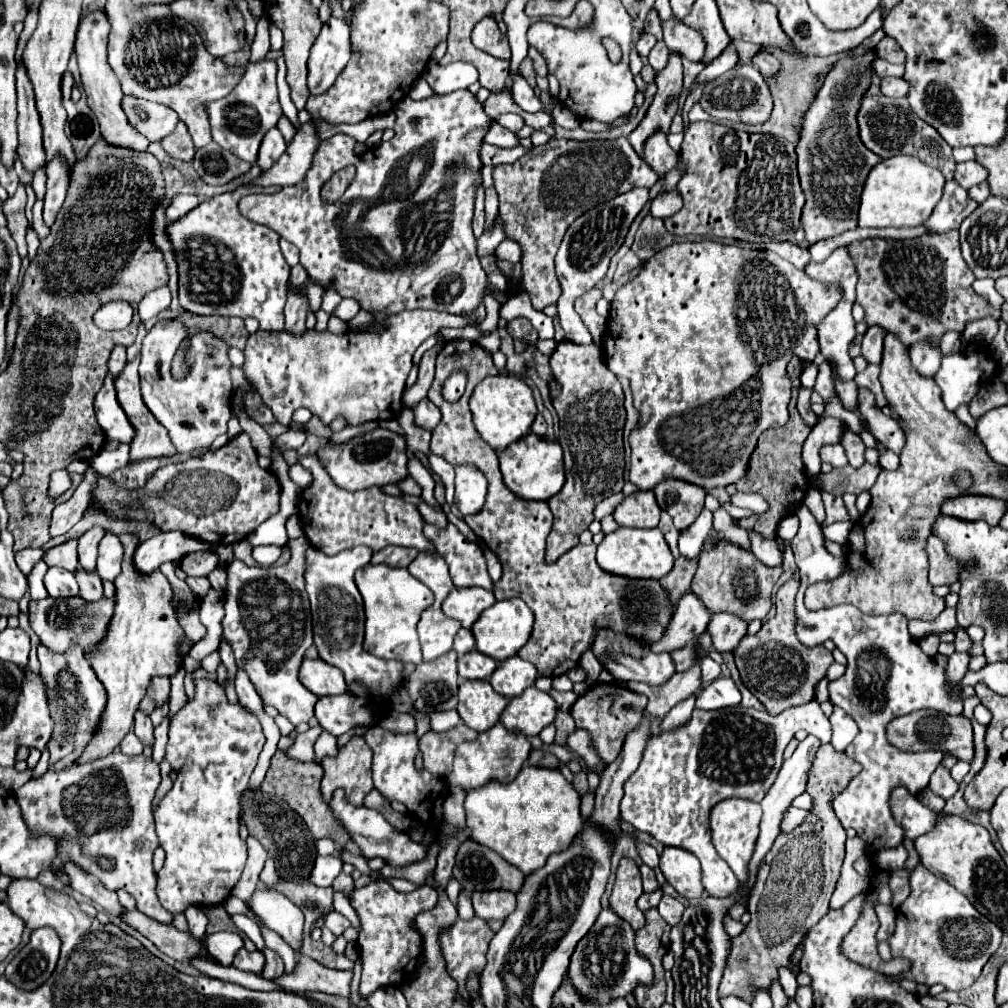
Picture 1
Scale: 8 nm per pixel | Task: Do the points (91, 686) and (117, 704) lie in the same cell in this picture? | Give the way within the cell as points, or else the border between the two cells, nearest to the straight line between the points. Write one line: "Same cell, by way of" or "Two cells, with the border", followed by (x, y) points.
Two cells, with the border (86, 749), (90, 740), (99, 731), (102, 714), (105, 714), (107, 704), (106, 689), (98, 676), (96, 676), (90, 661), (87, 659), (87, 655)

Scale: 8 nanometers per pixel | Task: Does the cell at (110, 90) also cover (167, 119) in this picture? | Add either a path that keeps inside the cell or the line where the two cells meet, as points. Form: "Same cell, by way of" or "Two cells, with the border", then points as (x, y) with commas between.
Two cells, with the border (125, 95), (122, 98), (121, 107), (123, 113), (127, 116), (127, 121), (132, 128), (135, 128), (151, 143)

